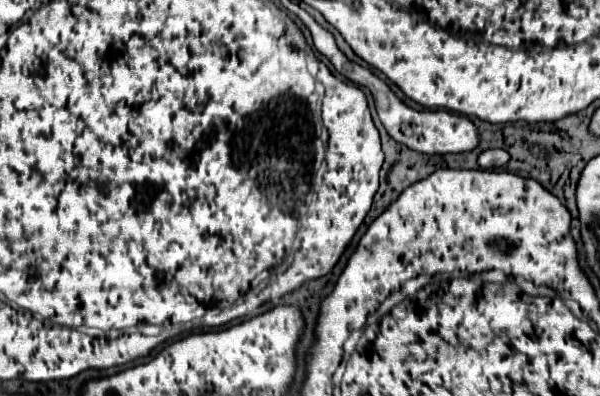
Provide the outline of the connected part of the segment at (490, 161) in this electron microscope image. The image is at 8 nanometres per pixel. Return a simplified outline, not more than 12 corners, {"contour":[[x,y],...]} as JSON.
{"contour":[[485,150],[479,156],[481,168],[501,168],[509,162],[509,152]]}

